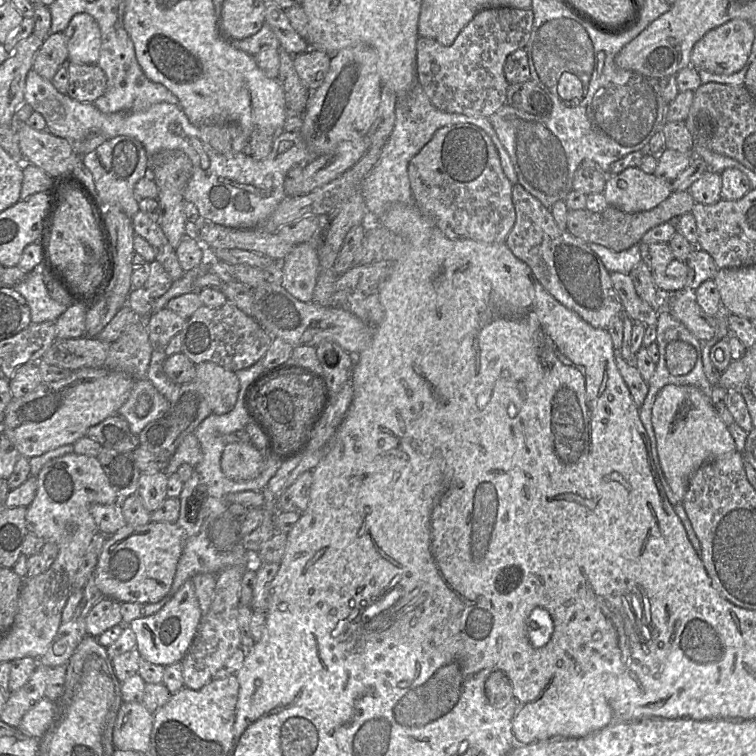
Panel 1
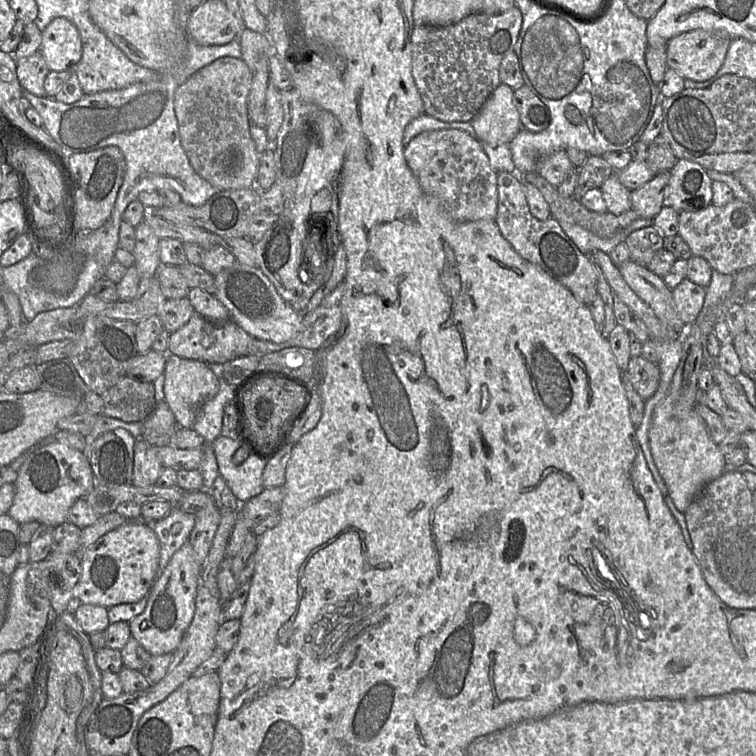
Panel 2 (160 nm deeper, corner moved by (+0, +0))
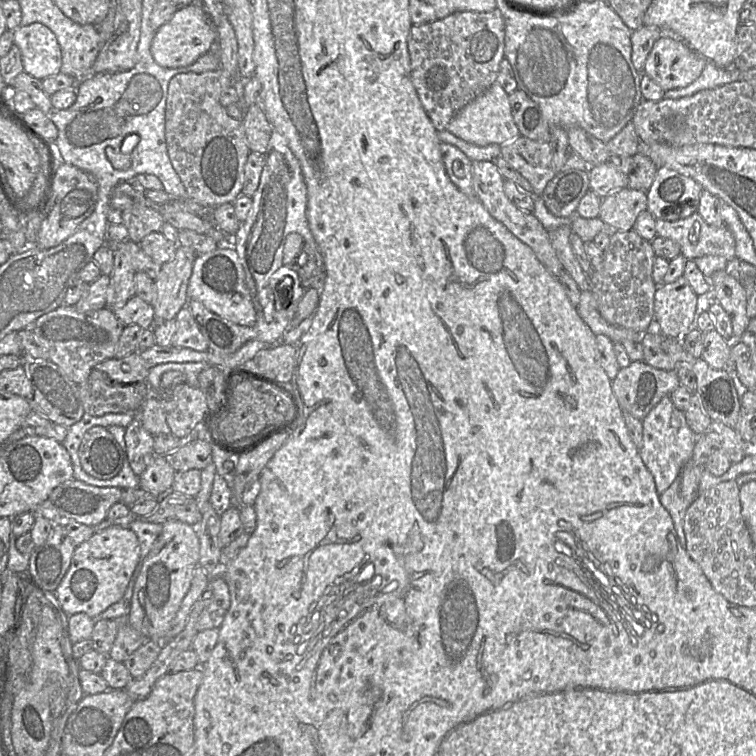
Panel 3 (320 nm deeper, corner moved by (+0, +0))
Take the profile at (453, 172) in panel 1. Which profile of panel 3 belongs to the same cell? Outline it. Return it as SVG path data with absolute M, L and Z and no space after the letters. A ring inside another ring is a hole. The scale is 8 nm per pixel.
M440 142L440 151L447 175L453 184L472 199L477 199L472 180L472 163L456 146Z

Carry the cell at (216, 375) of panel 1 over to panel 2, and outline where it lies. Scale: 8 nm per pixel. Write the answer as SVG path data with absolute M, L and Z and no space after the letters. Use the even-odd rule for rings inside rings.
M168 354L164 369L165 402L172 411L179 427L192 428L201 406L219 391L220 380L210 365L194 359Z

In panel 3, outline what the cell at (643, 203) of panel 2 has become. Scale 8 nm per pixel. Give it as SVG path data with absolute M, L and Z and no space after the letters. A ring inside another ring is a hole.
M626 187L602 198L599 218L617 231L628 231L633 228L638 215L645 210L647 210L647 192Z

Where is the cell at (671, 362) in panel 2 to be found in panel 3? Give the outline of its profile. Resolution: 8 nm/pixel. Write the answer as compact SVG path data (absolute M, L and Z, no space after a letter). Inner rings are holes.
M669 395L664 396L650 410L642 424L643 443L639 453L652 474L657 493L660 495L679 476L682 467L691 460L698 435L689 428L684 412L674 406Z

